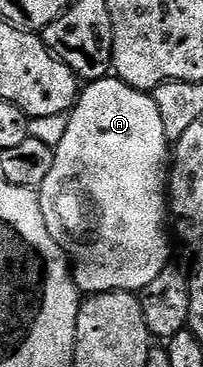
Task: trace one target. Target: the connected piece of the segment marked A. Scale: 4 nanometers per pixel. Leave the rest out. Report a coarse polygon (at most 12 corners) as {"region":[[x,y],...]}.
{"region":[[115,78],[79,93],[38,190],[84,294],[169,267],[170,142]]}

